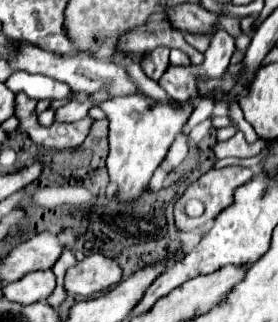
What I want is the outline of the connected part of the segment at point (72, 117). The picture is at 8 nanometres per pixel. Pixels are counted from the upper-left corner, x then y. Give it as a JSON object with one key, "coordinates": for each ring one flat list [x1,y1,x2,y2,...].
{"coordinates":[[96,92,96,94,92,94,92,98,88,102,68,102,62,108,56,110,56,122,76,122,76,120,82,120,82,118,86,118,88,110,96,102,102,102,102,100,108,100,108,98,110,96,106,92]]}

